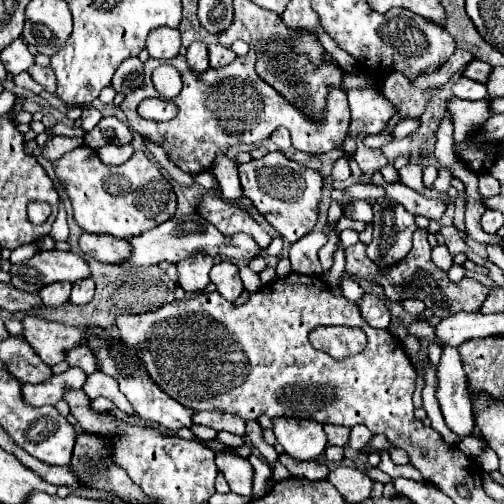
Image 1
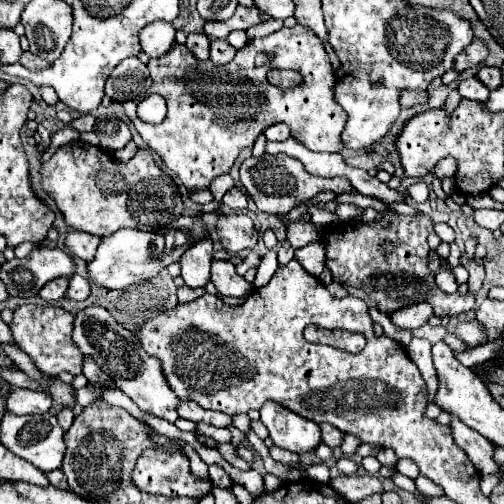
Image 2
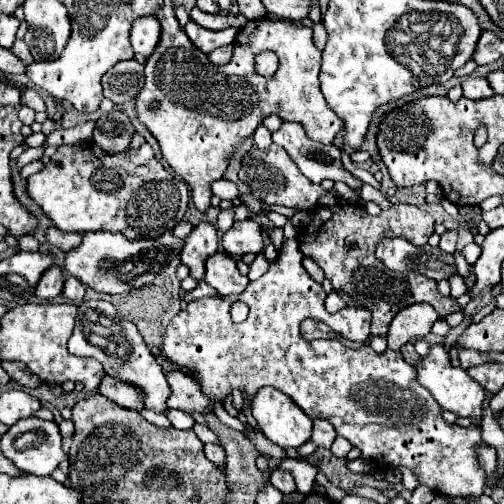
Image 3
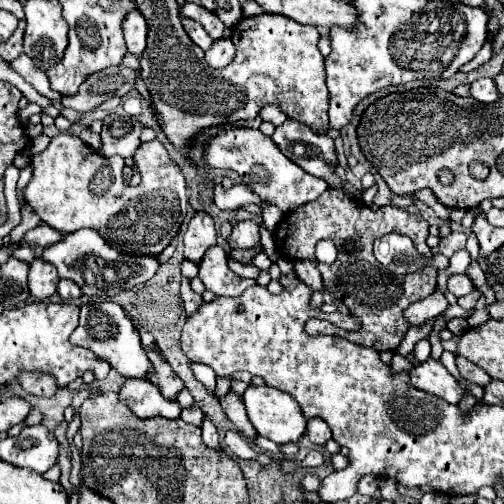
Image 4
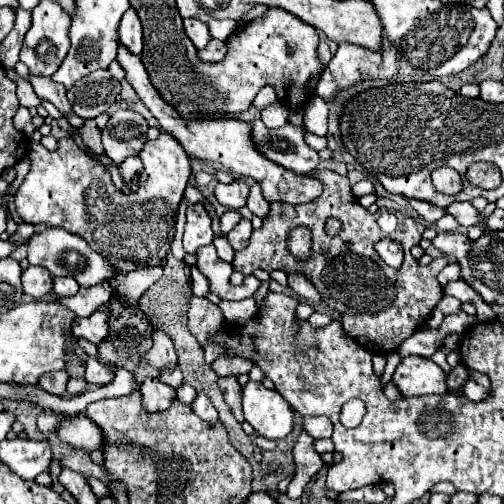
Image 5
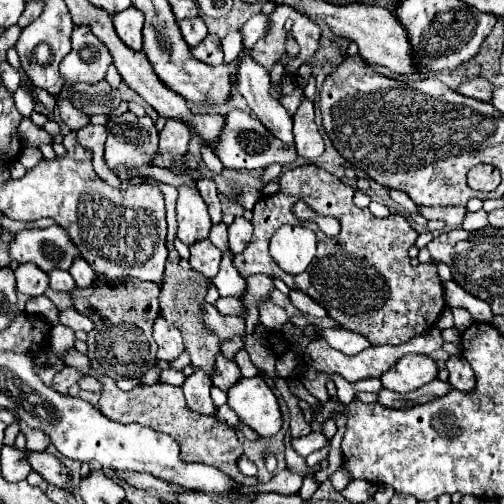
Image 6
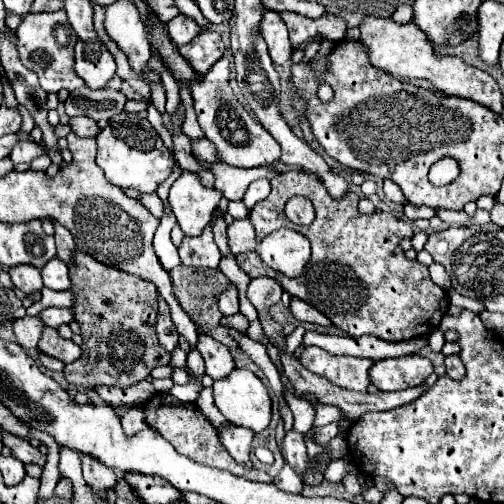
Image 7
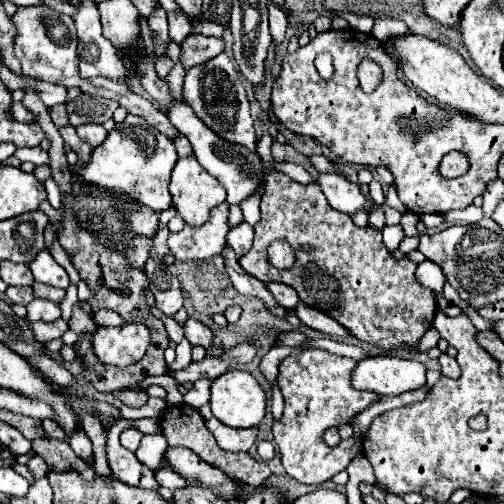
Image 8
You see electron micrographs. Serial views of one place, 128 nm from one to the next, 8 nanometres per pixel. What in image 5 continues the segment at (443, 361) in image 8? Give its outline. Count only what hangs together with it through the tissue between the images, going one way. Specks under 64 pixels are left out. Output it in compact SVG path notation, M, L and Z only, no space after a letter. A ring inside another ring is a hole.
M470 370L470 380L468 384L464 384L464 396L472 402L480 402L486 400L488 394L490 394L490 378L482 372Z

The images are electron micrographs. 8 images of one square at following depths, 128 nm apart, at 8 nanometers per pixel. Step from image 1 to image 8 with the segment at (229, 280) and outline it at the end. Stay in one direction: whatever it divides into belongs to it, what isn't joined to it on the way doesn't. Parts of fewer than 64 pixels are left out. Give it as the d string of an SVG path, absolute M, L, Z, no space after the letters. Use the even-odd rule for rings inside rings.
M222 202L212 208L210 218L204 226L192 228L184 226L182 232L170 234L168 248L176 256L176 260L210 260L220 254L226 244L228 234L228 204Z

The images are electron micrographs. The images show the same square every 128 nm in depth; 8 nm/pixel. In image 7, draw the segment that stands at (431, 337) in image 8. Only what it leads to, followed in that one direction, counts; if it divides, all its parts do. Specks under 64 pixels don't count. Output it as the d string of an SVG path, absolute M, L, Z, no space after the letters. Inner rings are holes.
M308 330L302 340L304 346L320 346L322 350L330 354L346 354L346 356L362 356L362 358L372 358L372 360L382 360L382 358L398 358L404 354L414 354L420 348L428 344L426 338L416 338L416 340L404 340L404 342L386 342L376 336L336 336L336 334L320 334Z

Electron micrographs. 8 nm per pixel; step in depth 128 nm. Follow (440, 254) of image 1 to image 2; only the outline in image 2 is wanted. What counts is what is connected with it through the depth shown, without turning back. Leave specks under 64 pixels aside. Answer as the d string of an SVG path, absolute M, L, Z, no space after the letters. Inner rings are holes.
M442 266L442 268L436 272L436 284L438 284L438 288L440 288L442 292L448 292L448 294L456 292L456 288L458 288L456 278L454 278L454 274L450 272L448 266Z

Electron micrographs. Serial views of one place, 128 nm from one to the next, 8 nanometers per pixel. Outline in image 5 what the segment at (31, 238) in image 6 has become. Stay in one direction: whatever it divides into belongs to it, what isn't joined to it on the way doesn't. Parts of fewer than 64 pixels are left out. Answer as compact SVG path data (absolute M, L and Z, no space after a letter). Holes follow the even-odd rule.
M46 228L44 232L34 234L34 238L28 242L28 260L30 260L30 264L44 266L46 270L50 270L52 276L76 278L76 282L82 288L104 284L104 282L110 282L118 276L116 268L108 262L108 258L94 252L84 238L70 234L70 232L64 232L62 228Z

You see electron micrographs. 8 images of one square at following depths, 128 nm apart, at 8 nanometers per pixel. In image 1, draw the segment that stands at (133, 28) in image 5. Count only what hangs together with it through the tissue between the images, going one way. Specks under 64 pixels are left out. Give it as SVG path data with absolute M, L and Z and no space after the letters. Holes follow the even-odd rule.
M174 28L152 30L146 40L146 50L152 58L174 58L180 50L180 32Z

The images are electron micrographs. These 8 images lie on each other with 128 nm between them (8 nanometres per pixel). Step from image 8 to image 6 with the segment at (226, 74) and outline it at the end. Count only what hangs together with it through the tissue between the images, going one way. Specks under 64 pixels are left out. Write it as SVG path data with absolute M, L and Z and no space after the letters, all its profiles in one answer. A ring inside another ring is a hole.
M239 31L229 32L224 39L221 40L224 52L223 64L233 62L239 57L243 49L242 37ZM234 110L226 116L226 126L224 126L224 136L220 136L220 144L216 144L214 152L222 160L226 168L246 168L246 170L264 170L270 164L280 164L282 168L292 166L288 164L288 156L296 152L296 146L292 144L290 148L284 146L282 140L272 136L256 118L252 118L248 112Z

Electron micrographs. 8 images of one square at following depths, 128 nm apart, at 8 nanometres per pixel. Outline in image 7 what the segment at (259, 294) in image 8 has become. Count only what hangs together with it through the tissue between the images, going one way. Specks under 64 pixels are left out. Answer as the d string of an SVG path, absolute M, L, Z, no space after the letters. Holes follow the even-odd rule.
M214 212L212 216L216 216L216 222L212 222L212 232L214 232L214 240L216 240L216 244L218 244L218 248L220 248L220 252L222 252L222 256L226 256L226 254L230 252L230 248L228 248L228 244L227 244L228 225L224 220L224 216L218 216L216 212Z

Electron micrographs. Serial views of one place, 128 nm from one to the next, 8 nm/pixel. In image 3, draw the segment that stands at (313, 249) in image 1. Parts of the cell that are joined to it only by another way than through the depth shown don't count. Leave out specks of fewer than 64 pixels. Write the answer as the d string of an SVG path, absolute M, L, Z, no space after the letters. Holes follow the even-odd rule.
M306 256L304 260L302 260L302 264L304 264L304 268L306 268L306 272L316 280L316 282L322 282L324 280L324 272L318 268L318 264L310 258L310 256Z

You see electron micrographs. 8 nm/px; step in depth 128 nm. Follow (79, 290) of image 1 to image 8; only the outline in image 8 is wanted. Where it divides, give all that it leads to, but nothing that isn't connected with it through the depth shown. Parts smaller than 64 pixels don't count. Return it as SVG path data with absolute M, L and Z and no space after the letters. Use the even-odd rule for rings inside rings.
M48 250L40 252L40 256L30 264L30 270L36 278L36 282L44 282L48 286L56 286L56 288L68 288L70 286L70 278L66 274L66 270L48 254Z

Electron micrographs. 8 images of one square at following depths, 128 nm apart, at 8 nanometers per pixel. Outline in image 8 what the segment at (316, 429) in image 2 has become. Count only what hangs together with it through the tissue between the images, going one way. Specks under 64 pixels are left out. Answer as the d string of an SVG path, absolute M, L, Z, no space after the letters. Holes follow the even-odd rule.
M228 370L226 374L222 374L220 378L216 378L212 382L210 388L212 396L210 396L210 406L214 416L230 426L230 428L252 428L258 426L266 414L266 394L262 390L262 386L256 382L256 378L250 372L244 370Z

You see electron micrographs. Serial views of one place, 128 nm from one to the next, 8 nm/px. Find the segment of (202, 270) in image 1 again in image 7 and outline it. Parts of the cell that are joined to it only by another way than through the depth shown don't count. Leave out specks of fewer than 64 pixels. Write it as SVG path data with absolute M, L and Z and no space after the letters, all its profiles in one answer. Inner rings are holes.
M184 172L170 188L170 206L176 214L178 226L186 236L200 236L208 226L222 194L214 188L202 186L200 178Z

